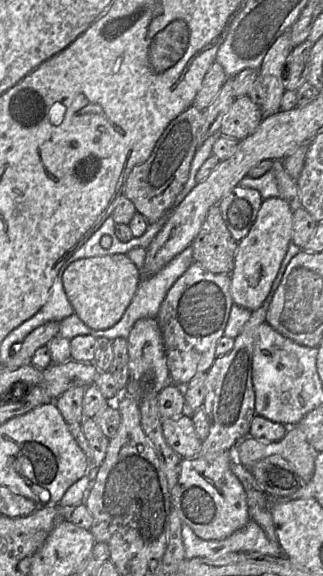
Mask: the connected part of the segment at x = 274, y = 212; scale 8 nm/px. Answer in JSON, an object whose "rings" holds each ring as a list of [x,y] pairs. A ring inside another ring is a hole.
{"rings":[[[282,198],[263,199],[249,233],[238,242],[230,292],[233,303],[251,311],[262,306],[269,295],[281,263],[292,242],[293,211]]]}

